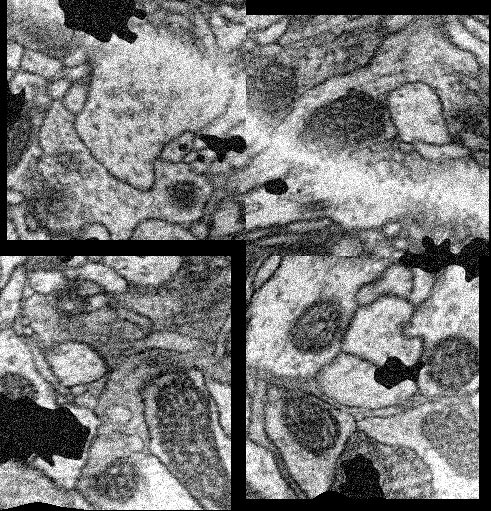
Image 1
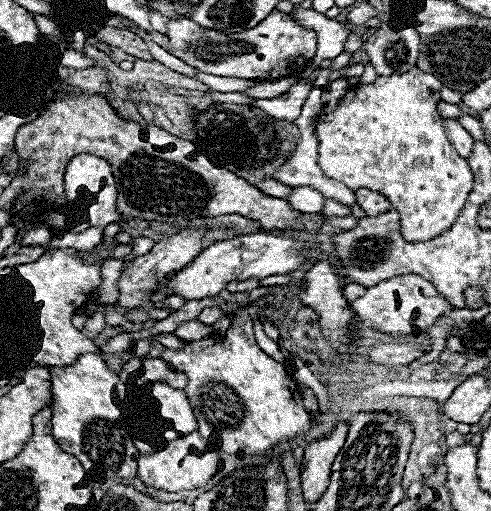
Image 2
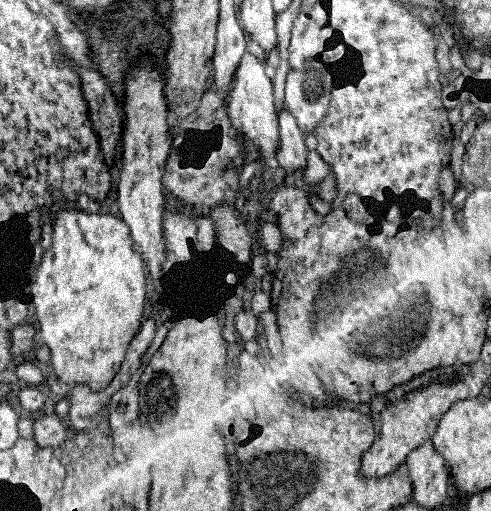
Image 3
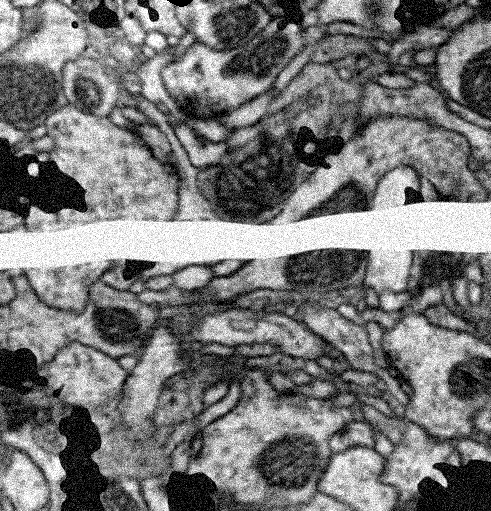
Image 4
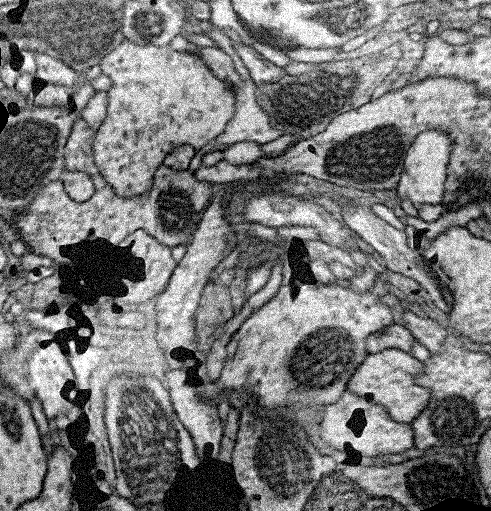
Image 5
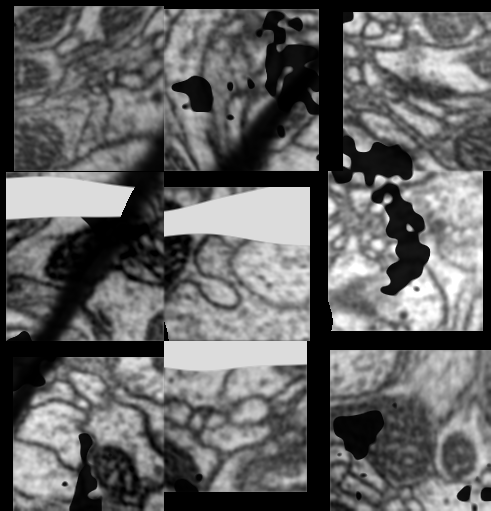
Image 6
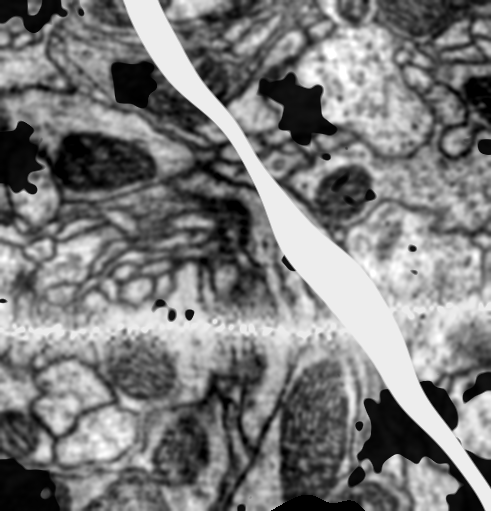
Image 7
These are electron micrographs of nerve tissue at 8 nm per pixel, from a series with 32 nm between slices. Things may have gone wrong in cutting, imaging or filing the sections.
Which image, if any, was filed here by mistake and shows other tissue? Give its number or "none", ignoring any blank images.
3

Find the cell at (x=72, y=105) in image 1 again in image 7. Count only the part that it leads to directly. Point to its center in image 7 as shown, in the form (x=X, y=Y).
(x=418, y=80)

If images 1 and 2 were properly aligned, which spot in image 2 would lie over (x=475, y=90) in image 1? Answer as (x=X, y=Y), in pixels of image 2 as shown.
(x=25, y=173)

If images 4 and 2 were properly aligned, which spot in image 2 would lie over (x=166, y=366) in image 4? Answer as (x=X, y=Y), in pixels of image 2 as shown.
(x=312, y=296)

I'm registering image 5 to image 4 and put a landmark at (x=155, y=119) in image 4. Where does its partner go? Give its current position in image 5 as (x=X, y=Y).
(x=220, y=42)

